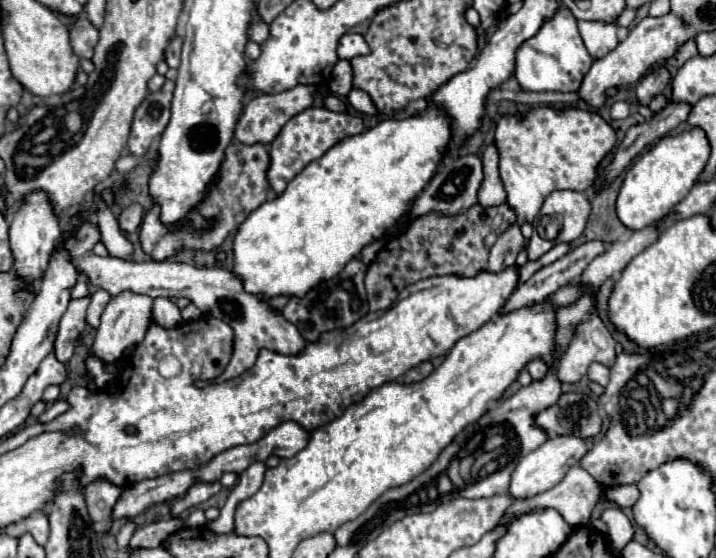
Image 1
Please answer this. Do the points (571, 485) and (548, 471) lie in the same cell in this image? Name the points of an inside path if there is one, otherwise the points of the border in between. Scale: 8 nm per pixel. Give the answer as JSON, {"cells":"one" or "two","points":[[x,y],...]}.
{"cells":"two","points":[[513,501],[525,500],[550,490],[550,488],[553,488],[564,479],[564,476],[566,476],[572,466],[579,464]]}

